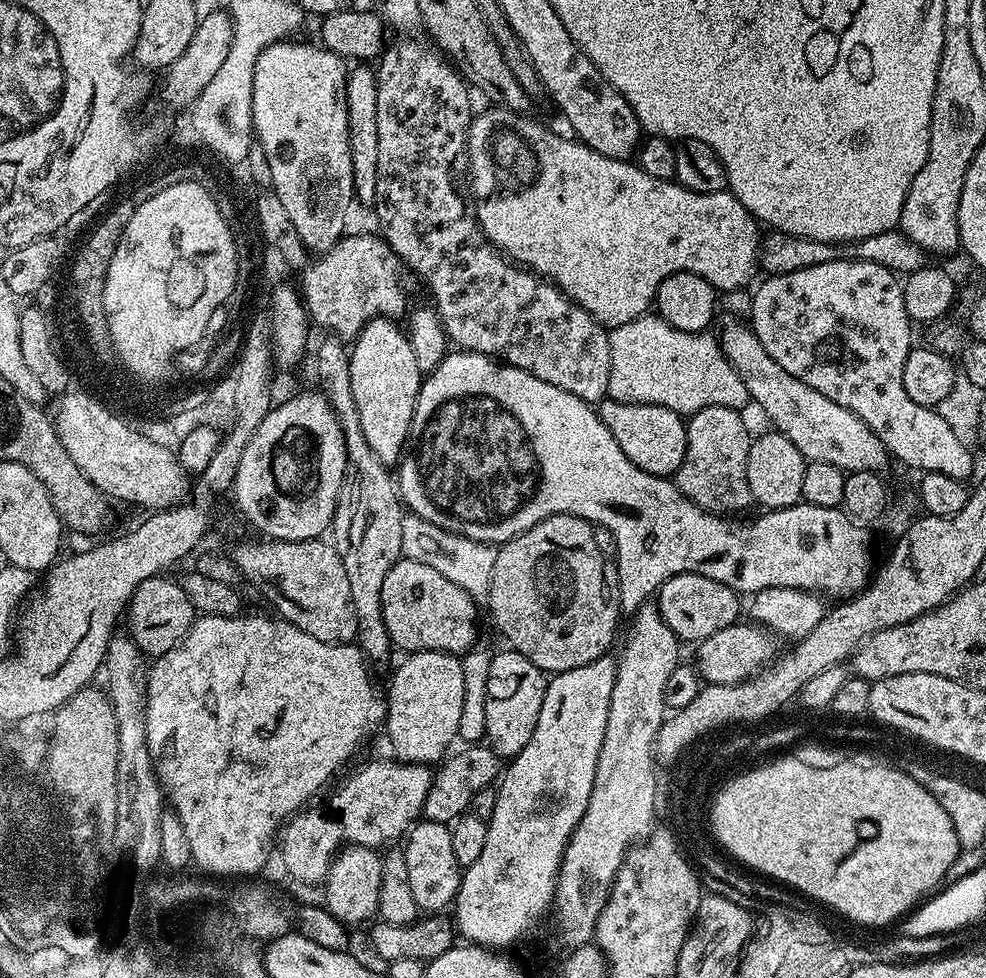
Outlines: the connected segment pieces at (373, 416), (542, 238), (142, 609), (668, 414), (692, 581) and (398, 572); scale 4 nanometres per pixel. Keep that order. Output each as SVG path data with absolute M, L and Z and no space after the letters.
M377 318L364 325L350 348L350 387L354 389L354 406L358 406L358 422L370 450L383 464L396 466L404 455L408 431L418 402L422 375L414 358L405 329L395 319Z
M495 106L487 109L489 112L484 112L475 117L470 127L468 127L468 147L466 149L466 160L470 165L470 172L472 168L472 184L476 187L476 204L474 200L474 215L478 223L480 223L480 229L483 230L484 236L490 241L495 248L500 249L509 260L525 267L530 272L536 273L541 278L547 278L551 283L555 284L565 296L568 297L571 303L577 304L582 310L586 310L591 316L603 324L605 328L611 330L622 326L626 322L630 322L634 318L645 315L653 307L656 291L658 286L666 278L670 278L670 274L678 274L679 272L689 272L690 274L698 274L702 278L706 278L706 282L710 282L710 286L716 289L717 293L727 294L729 292L738 292L747 289L748 283L752 280L752 275L758 272L758 261L760 259L760 241L762 239L761 229L758 227L758 221L755 216L751 216L746 210L746 206L742 206L742 202L738 202L738 198L733 196L731 192L725 190L722 192L692 192L688 188L682 187L681 184L676 183L675 179L671 180L659 180L656 177L651 177L650 174L643 171L640 165L636 162L629 162L626 160L615 160L614 158L606 158L606 154L598 154L598 150L594 150L590 146L580 143L575 138L569 138L567 140L564 136L559 136L556 132L551 132L544 124L539 124L536 120L531 120L531 115L522 112L512 112L508 108L498 108Z
M161 574L151 576L143 580L134 590L131 600L128 602L126 609L126 618L128 616L127 635L131 637L133 643L140 648L145 657L155 658L166 654L175 644L182 639L190 630L190 626L198 619L196 607L190 602L190 598L186 598L186 590L183 583L167 580L167 575Z
M605 398L598 405L600 421L614 434L614 442L622 446L622 454L634 462L643 472L655 476L671 477L678 470L686 454L685 417L657 404L623 404L611 398Z
M683 572L674 578L665 580L658 593L658 607L666 626L674 630L676 639L681 642L699 642L726 630L726 626L737 623L740 616L741 597L730 586L714 582L697 572Z
M401 558L390 570L390 574L386 574L386 582L382 582L382 618L386 622L388 636L397 649L405 648L404 652L408 654L420 651L463 654L472 651L477 643L476 608L477 601L466 594L466 590L454 586L450 578L442 578L442 574L438 574L434 566L426 566L426 562Z

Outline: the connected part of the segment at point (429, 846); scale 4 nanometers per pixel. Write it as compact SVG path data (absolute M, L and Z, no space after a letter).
M421 819L407 833L406 841L408 845L403 845L402 851L406 860L407 877L410 878L410 891L414 896L415 902L420 910L428 914L436 914L444 907L451 905L455 901L458 890L460 889L460 878L462 869L458 858L454 856L454 846L452 845L452 830L449 825L439 824L433 820Z

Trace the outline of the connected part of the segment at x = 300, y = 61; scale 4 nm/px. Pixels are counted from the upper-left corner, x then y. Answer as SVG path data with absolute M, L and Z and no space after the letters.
M285 38L279 43L270 45L257 60L254 66L253 78L253 102L252 102L252 127L255 129L255 139L262 146L266 154L266 162L270 162L270 188L276 193L282 202L286 214L290 214L290 222L298 230L300 240L304 243L309 253L319 254L328 252L345 235L344 219L348 216L348 207L354 204L354 193L352 190L352 159L350 158L350 142L348 141L348 110L346 108L346 90L348 86L348 74L350 68L344 57L319 43L299 44L296 38Z

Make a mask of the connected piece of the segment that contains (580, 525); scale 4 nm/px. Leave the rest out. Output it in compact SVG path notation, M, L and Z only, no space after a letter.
M563 512L538 522L530 530L518 534L514 539L507 540L496 548L496 561L494 562L494 570L490 578L490 590L488 591L486 607L492 611L492 620L496 623L497 630L509 640L508 644L525 655L534 666L540 668L545 674L574 670L578 666L586 666L586 662L594 662L599 656L605 655L609 651L608 647L611 646L612 639L616 636L616 619L621 619L622 616L620 610L620 589L615 571L610 570L609 561L598 550L598 542L594 542L592 530L593 525L589 521Z

